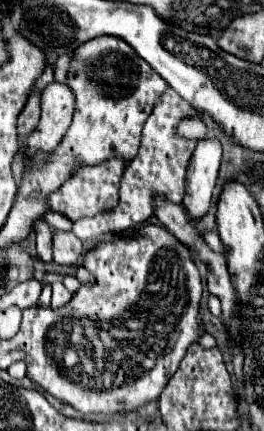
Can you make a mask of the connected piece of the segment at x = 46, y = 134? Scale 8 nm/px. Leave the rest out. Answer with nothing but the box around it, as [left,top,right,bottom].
[20,82,76,156]

